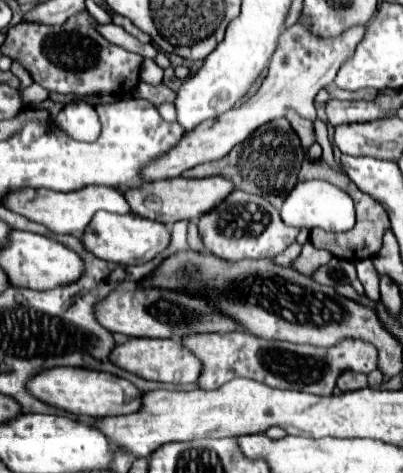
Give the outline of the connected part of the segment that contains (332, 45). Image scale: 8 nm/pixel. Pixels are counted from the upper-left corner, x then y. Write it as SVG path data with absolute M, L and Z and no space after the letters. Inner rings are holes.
M302 21L292 25L280 35L280 43L276 53L272 55L272 61L268 65L268 73L262 79L260 89L256 95L252 95L248 101L244 101L240 107L200 123L196 129L186 131L184 139L168 153L164 159L156 159L152 167L144 167L144 179L148 181L158 181L158 179L170 179L170 177L180 177L186 169L192 169L200 163L208 161L218 161L224 155L230 153L230 149L250 137L252 131L256 131L260 125L284 117L286 109L296 109L304 119L316 119L316 107L314 107L314 97L316 93L334 83L334 77L338 69L342 67L344 59L352 57L352 51L356 51L356 45L362 41L366 27L352 27L340 37L334 39L324 39L318 37L310 31L308 25Z

